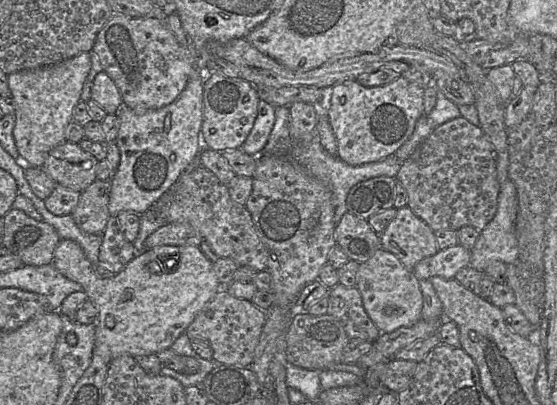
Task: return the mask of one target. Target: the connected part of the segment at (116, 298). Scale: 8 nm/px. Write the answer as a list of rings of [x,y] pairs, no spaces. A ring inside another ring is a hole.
[[[61,239],[54,250],[52,265],[66,278],[79,283],[88,299],[95,305],[97,309],[96,321],[93,323],[95,343],[105,344],[112,358],[122,354],[129,354],[133,357],[157,354],[170,348],[221,287],[213,269],[213,263],[202,253],[199,246],[164,245],[144,249],[119,273],[112,278],[104,279],[97,275],[95,266],[86,258],[76,241]],[[151,261],[161,262],[160,273],[149,271],[148,264]]]

